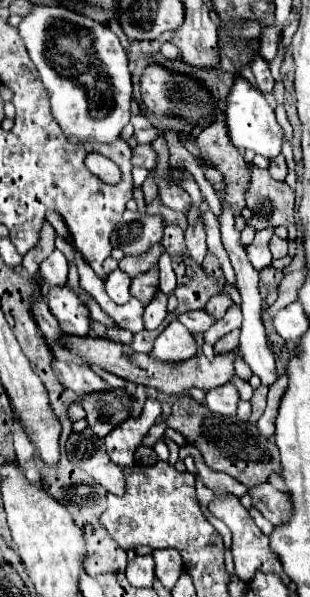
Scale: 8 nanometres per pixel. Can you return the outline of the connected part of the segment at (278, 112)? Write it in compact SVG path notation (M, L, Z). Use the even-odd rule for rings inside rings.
M279 104L279 106L275 108L275 116L284 130L285 137L291 143L293 139L293 129L287 116L285 116L285 108L283 108L283 104Z

